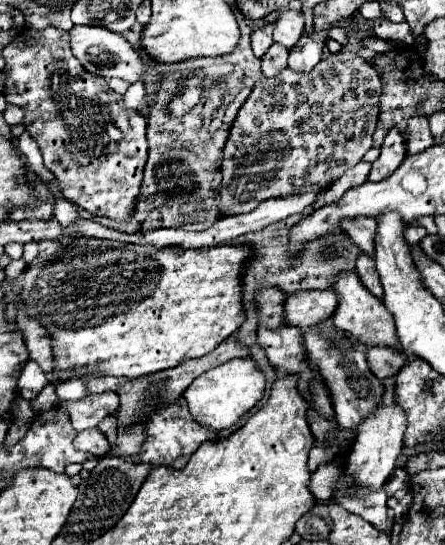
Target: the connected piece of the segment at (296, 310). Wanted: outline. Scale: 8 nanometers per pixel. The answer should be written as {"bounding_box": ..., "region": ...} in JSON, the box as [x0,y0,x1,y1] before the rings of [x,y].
{"bounding_box":[284,290,338,330],"region":[[[332,290],[296,292],[296,294],[288,294],[284,302],[288,322],[302,330],[318,324],[320,320],[330,318],[336,306],[338,306],[338,296]]]}

